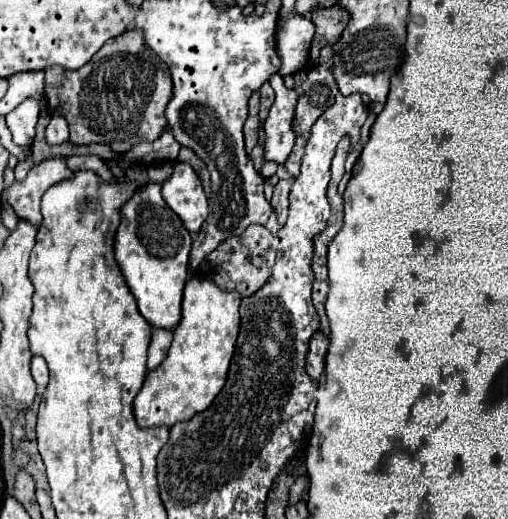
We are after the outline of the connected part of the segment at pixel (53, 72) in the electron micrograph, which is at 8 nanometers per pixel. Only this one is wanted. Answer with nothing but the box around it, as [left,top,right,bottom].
[45,30,173,152]

